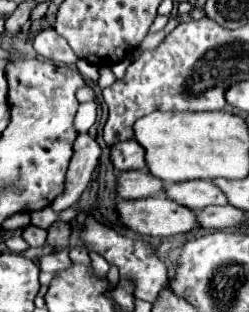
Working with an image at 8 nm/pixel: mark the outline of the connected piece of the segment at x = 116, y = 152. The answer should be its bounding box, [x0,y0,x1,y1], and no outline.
[111,140,145,170]

